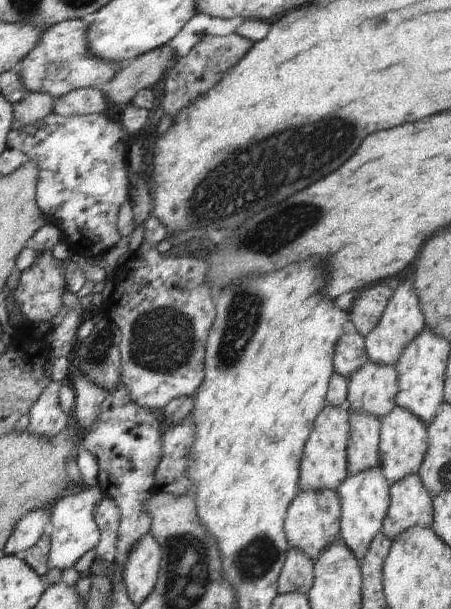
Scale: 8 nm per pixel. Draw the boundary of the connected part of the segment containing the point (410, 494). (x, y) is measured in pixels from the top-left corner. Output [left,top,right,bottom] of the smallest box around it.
[383,474,434,540]

